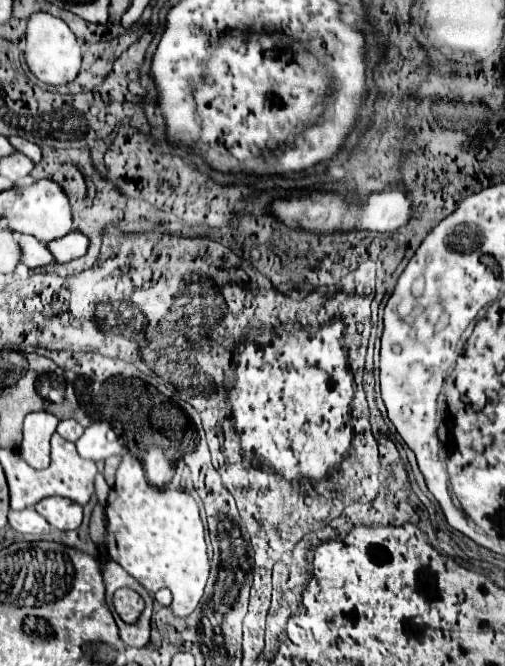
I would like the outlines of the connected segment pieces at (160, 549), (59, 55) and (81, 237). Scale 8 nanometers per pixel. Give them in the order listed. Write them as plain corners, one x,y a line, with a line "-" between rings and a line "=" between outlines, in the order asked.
125,454
121,466
117,468
117,480
109,492
105,510
107,510
107,556
109,560
125,568
125,572
131,574
149,592
169,588
173,594
173,604
171,604
173,614
189,616
197,608
203,596
207,576
209,576
207,544
205,544
205,532
203,532
203,524
199,518
197,502
193,498
167,498
163,490
147,482
141,462
135,456
=
37,12
27,20
27,48
25,48
25,62
29,70
45,84
69,84
75,80
81,68
81,46
71,32
71,28
61,20
45,12
=
73,230
67,236
49,242
47,246
53,252
53,256
55,256
57,262
69,262
69,260
85,256
85,252
89,248
89,238
85,234

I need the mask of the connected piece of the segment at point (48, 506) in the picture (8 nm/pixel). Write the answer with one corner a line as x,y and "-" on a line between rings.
45,496
37,504
37,512
57,530
75,530
83,518
83,506
63,496

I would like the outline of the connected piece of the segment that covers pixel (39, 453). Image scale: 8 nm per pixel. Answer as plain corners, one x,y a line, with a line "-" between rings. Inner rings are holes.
45,410
31,412
25,418
21,454
23,454
25,462
29,462
37,470
47,468
49,462
51,462
51,458
49,458
49,438
55,432
57,424
59,424
59,420

